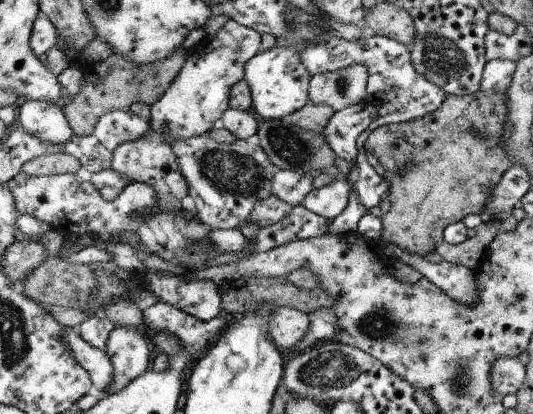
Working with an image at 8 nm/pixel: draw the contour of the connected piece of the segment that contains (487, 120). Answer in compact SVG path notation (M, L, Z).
M481 90L472 96L446 95L434 114L368 134L368 162L390 184L391 208L381 218L383 240L426 257L441 244L450 225L470 214L481 215L489 193L513 166L502 146L509 118L506 100L506 93Z

